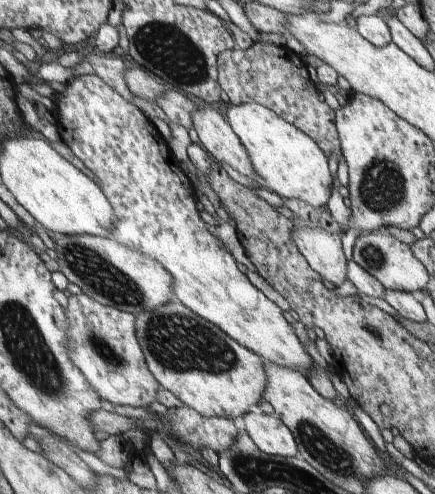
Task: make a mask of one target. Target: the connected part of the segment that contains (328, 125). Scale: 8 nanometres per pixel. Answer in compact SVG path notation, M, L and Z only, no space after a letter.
M255 42L247 50L236 47L223 51L218 58L218 83L226 92L232 105L255 103L278 114L288 123L310 136L316 146L328 154L335 153L340 160L343 155L334 126L332 108L320 100L316 86L308 78L306 66L302 62L302 82L300 82L300 58L284 46L274 46L269 43Z

